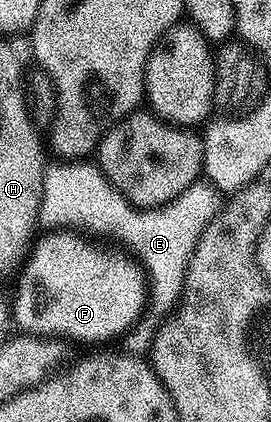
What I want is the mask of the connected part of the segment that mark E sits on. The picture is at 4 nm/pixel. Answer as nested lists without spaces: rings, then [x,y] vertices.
[[[50,163],[43,174],[40,227],[72,230],[93,238],[110,236],[117,243],[114,245],[127,250],[141,265],[147,277],[148,307],[172,313],[179,304],[195,246],[203,230],[221,213],[223,193],[211,183],[198,182],[158,208],[137,208],[102,174],[96,163],[56,163]]]

